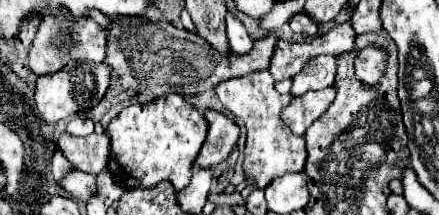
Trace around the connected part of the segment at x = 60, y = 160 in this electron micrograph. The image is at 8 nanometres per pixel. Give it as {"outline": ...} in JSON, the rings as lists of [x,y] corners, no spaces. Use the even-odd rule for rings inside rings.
{"outline":[[[56,150],[54,152],[54,158],[52,158],[52,174],[54,174],[54,180],[60,182],[60,176],[64,176],[64,172],[74,172],[76,168],[68,162],[68,158],[62,154],[62,150]]]}

